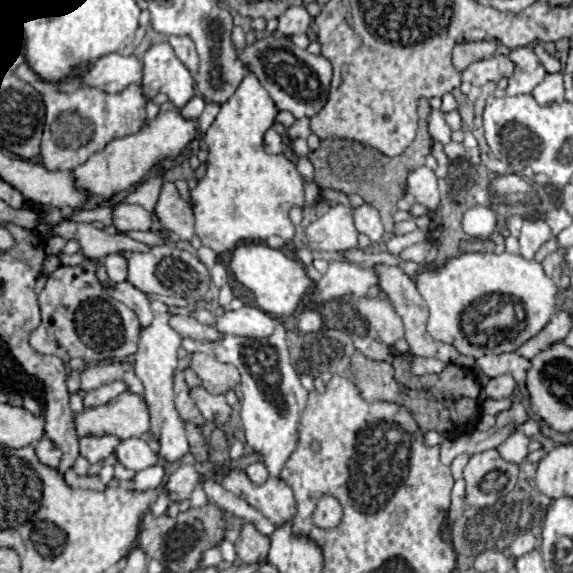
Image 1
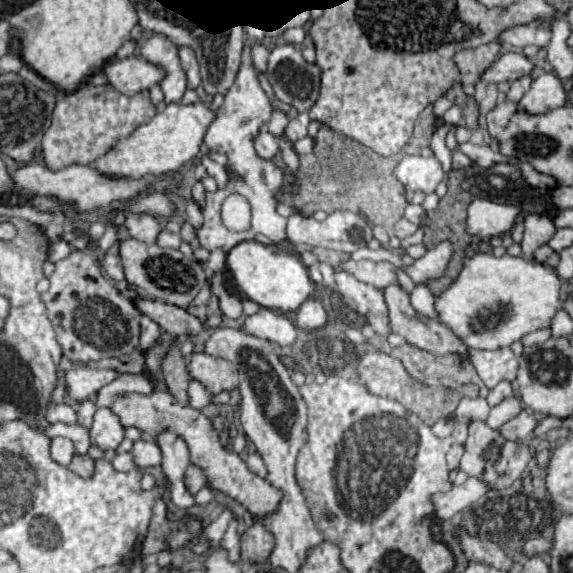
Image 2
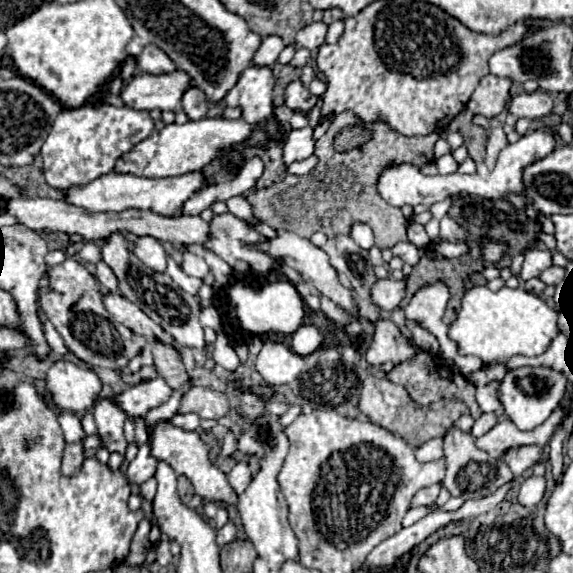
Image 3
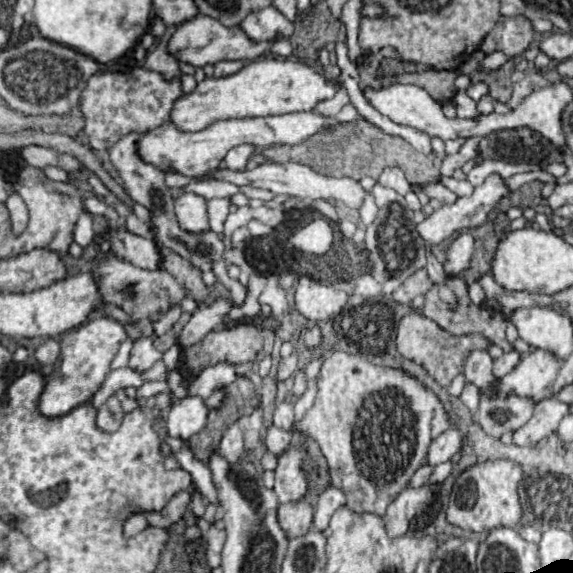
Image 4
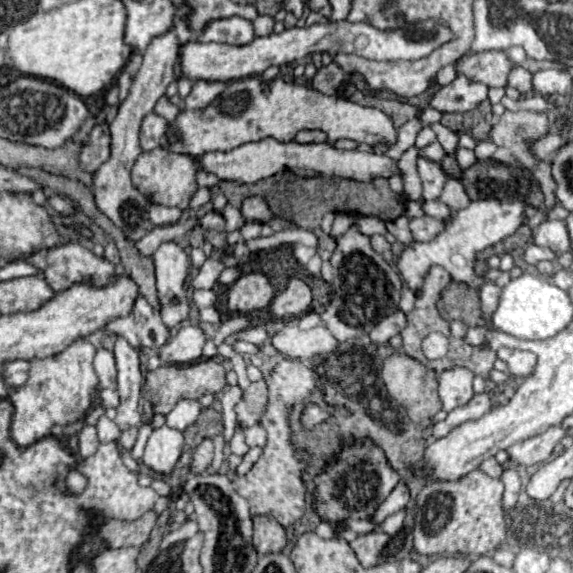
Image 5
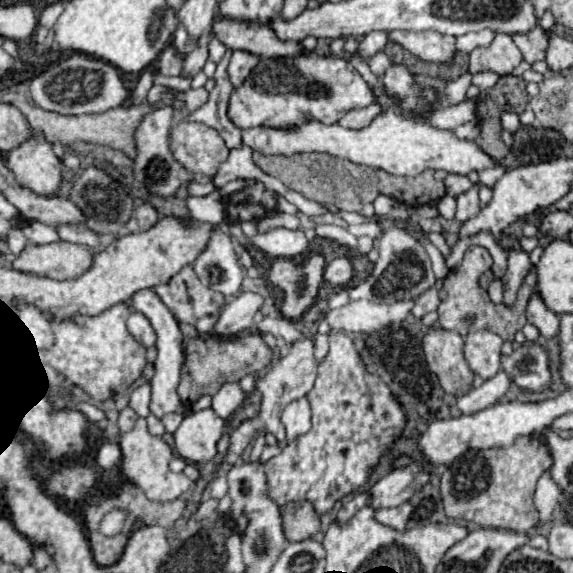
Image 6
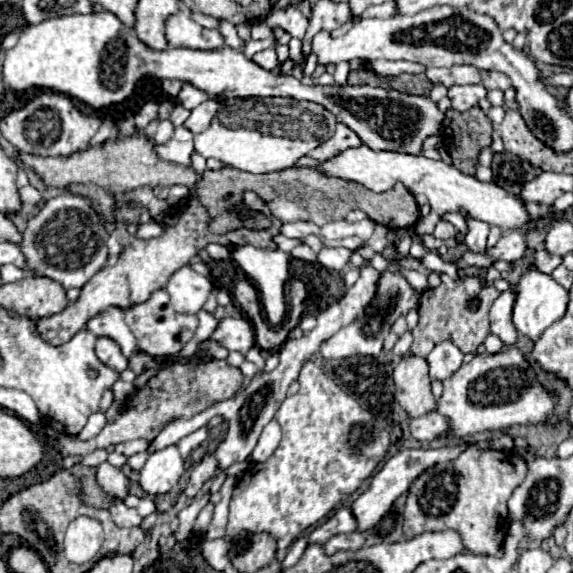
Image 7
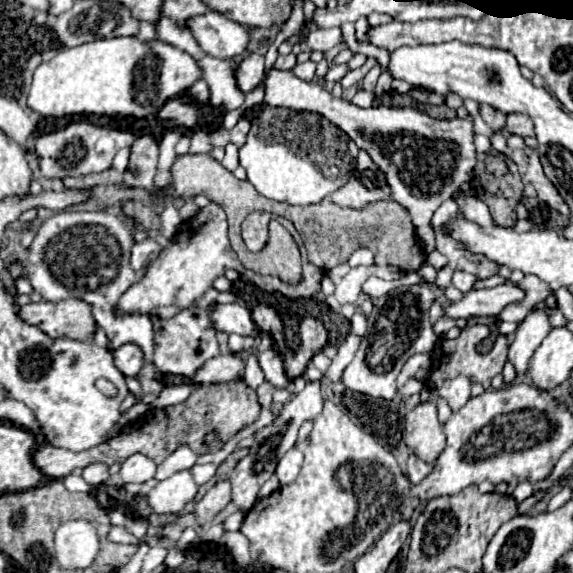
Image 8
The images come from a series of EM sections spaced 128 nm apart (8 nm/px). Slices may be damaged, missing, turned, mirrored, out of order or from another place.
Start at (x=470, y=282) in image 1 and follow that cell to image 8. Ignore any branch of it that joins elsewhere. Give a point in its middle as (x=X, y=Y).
(x=560, y=352)

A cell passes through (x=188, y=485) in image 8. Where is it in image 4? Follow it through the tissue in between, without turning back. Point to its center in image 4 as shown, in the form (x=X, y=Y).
(x=190, y=418)

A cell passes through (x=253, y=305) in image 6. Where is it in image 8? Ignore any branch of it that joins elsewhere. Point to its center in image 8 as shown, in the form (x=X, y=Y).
(x=272, y=362)

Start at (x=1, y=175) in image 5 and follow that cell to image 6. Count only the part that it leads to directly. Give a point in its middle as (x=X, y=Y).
(x=4, y=126)

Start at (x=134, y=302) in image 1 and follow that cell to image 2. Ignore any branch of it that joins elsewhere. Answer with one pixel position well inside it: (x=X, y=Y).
(x=150, y=330)

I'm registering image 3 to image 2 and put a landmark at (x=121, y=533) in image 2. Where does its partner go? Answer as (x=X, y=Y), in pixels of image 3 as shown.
(x=112, y=547)

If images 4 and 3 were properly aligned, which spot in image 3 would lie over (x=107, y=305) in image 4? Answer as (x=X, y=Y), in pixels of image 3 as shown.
(x=73, y=343)

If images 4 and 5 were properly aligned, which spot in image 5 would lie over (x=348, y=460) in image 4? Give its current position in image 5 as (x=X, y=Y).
(x=319, y=491)

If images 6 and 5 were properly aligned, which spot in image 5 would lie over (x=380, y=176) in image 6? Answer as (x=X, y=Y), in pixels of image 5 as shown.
(x=336, y=193)

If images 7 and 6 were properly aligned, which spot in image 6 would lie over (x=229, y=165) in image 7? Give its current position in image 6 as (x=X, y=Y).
(x=268, y=136)

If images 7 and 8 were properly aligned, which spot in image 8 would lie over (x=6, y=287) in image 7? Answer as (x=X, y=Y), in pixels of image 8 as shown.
(x=23, y=308)

